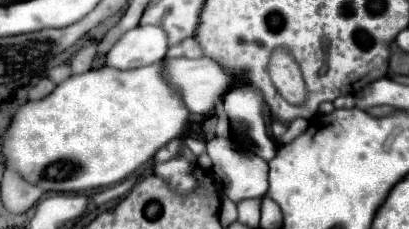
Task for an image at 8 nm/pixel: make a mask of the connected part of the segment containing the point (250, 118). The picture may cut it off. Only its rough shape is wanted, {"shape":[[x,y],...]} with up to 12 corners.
{"shape":[[253,86],[223,98],[227,116],[247,124],[253,153],[268,162],[277,146],[261,118],[263,96]]}

